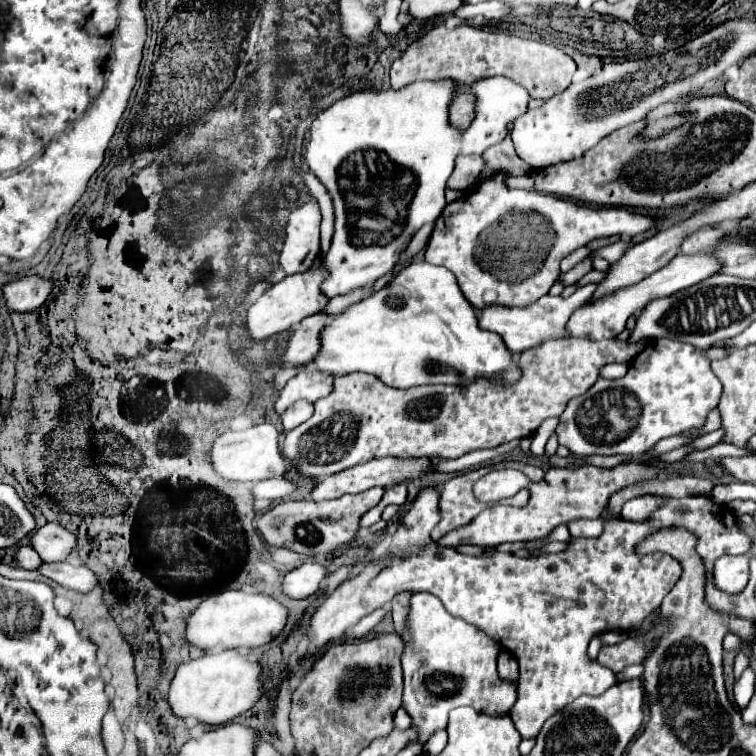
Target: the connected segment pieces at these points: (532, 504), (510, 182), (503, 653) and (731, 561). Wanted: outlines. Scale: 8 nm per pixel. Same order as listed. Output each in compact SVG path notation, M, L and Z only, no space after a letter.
M623 462L615 468L597 468L597 466L579 466L579 468L549 468L541 482L532 483L529 488L531 500L523 508L511 506L493 506L483 510L471 524L461 526L437 540L439 546L459 546L459 544L483 544L497 546L503 542L527 542L539 540L551 534L557 524L567 524L577 518L599 518L611 494L619 492L625 486L633 486L639 480L653 478L657 470L653 466L641 466L637 462Z
M503 176L501 180L505 180L505 184L509 188L527 188L527 190L533 188L533 180L525 178L525 176Z
M501 650L497 660L499 676L504 680L517 680L519 666L516 658L506 650Z
M721 556L717 558L717 562L713 566L715 586L725 594L739 594L739 590L747 586L747 572L749 572L747 556Z

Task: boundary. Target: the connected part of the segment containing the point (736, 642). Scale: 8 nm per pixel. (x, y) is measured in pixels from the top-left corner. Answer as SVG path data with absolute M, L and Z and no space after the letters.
M728 632L723 640L723 648L728 652L739 652L742 648L742 638L736 634Z

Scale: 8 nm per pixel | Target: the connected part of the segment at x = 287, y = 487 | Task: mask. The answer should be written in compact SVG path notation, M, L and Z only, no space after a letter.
M273 478L273 480L265 480L265 482L257 482L253 486L253 498L269 498L269 500L277 500L277 498L285 498L295 490L295 484L285 480L285 478Z

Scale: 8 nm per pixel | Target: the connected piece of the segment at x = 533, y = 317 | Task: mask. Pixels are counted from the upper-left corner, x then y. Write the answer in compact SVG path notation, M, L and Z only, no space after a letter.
M589 283L585 286L577 288L575 294L571 294L567 300L561 296L541 296L537 302L525 306L525 308L509 308L509 306L485 306L485 310L479 310L479 326L481 330L489 330L495 332L503 338L505 346L509 352L519 354L527 348L539 346L543 340L549 338L565 338L565 322L569 320L569 316L573 314L573 310L577 310L577 306L581 306L583 302L589 300L589 296L595 292L597 284Z

